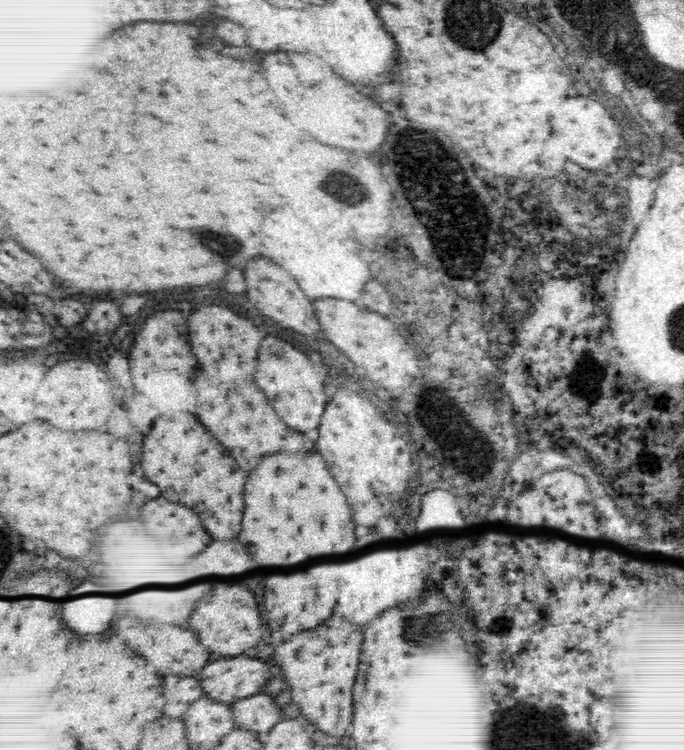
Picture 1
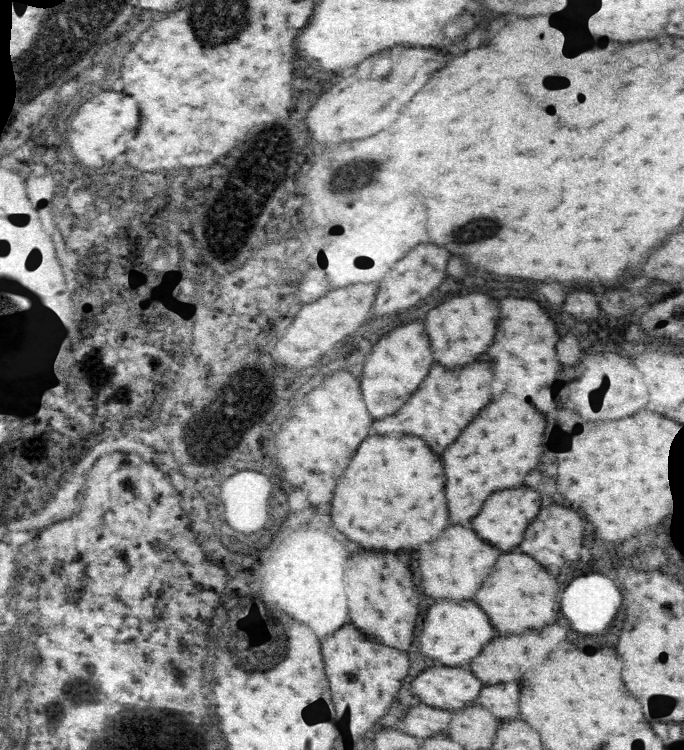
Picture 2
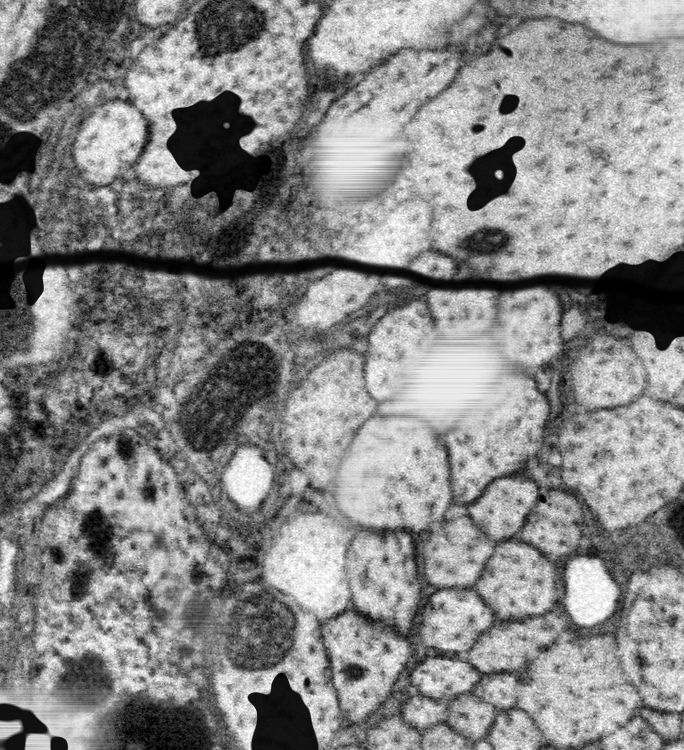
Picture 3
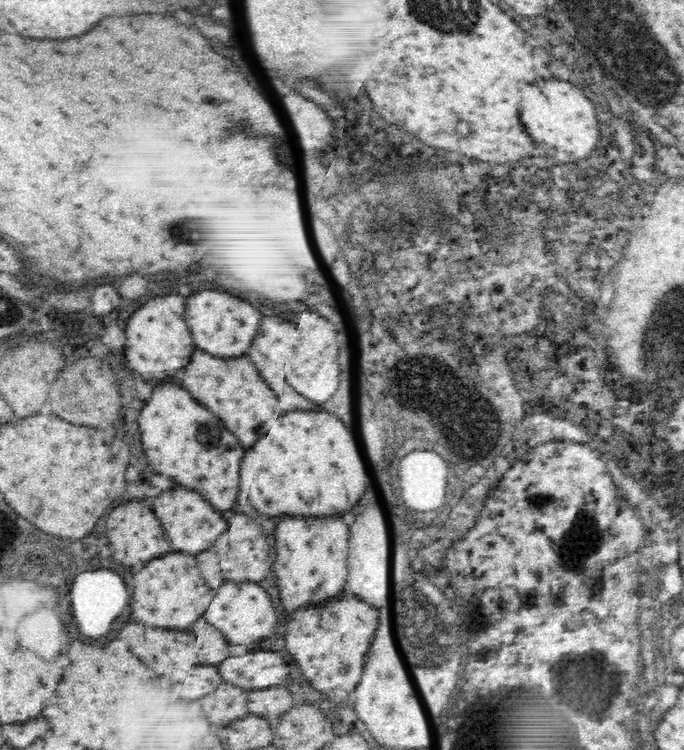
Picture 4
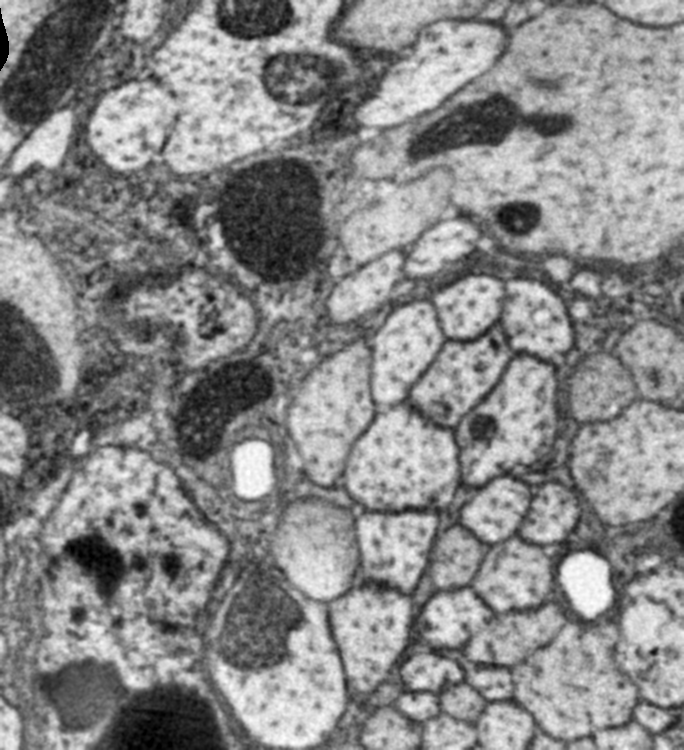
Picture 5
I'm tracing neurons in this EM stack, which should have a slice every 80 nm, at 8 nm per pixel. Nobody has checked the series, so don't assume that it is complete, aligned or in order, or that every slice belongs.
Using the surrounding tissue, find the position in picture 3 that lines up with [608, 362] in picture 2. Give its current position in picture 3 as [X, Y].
[609, 346]

